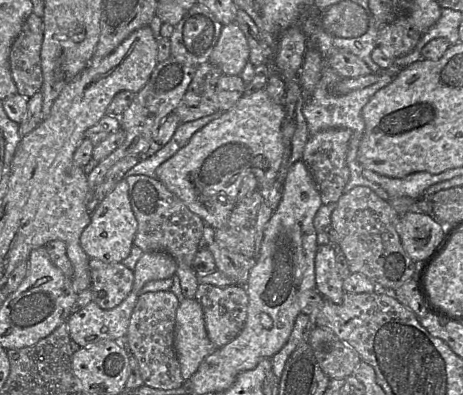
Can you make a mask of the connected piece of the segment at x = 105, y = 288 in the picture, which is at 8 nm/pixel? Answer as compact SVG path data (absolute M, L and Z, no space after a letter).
M90 258L89 270L93 301L102 309L116 307L132 290L134 273L121 262L107 263Z

